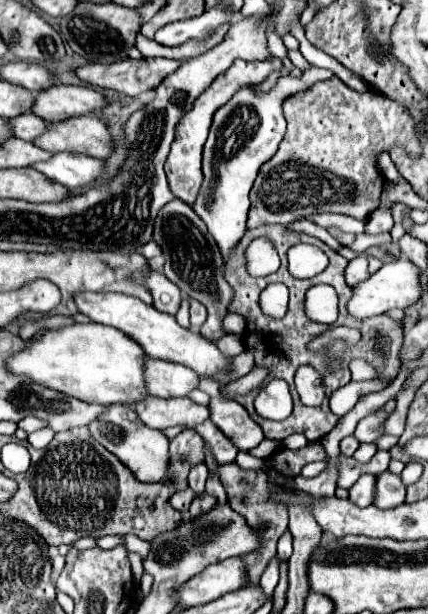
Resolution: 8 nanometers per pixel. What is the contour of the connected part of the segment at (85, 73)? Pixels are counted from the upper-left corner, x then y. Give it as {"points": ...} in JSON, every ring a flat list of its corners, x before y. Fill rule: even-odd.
{"points":[[124,59,110,65,90,63,80,67,76,73,82,81,102,87,114,89,128,97,136,97,142,91,156,89,164,77,168,77,174,69,180,67,180,61,174,59]]}

